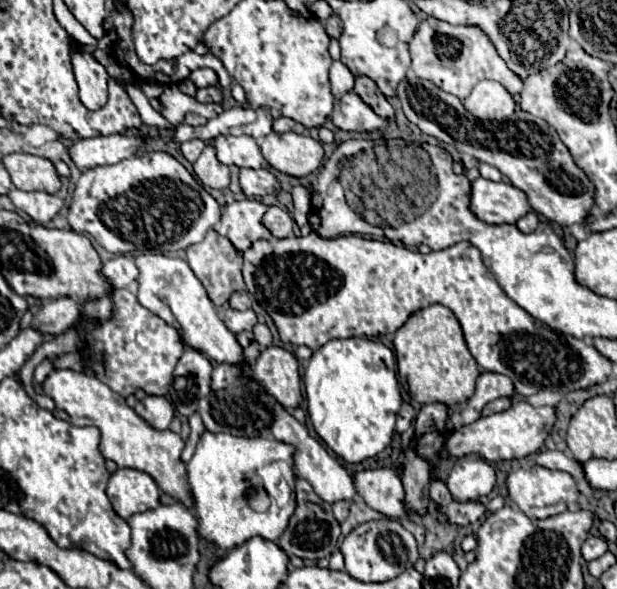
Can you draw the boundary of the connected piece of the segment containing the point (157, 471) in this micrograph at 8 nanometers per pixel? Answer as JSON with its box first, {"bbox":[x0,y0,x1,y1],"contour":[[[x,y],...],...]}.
{"bbox":[41,369,193,507],"contour":[[[53,369],[45,381],[41,383],[45,395],[49,395],[55,401],[55,407],[65,411],[69,415],[69,421],[73,425],[95,425],[101,431],[101,443],[99,451],[105,459],[111,459],[117,463],[117,467],[131,467],[139,469],[143,473],[149,473],[161,491],[167,495],[179,499],[187,507],[193,507],[191,503],[191,491],[187,485],[187,471],[185,463],[181,461],[183,441],[173,431],[157,431],[151,425],[147,425],[127,403],[121,395],[111,391],[105,383],[95,379],[95,375],[89,373],[77,373],[71,369]]]}

